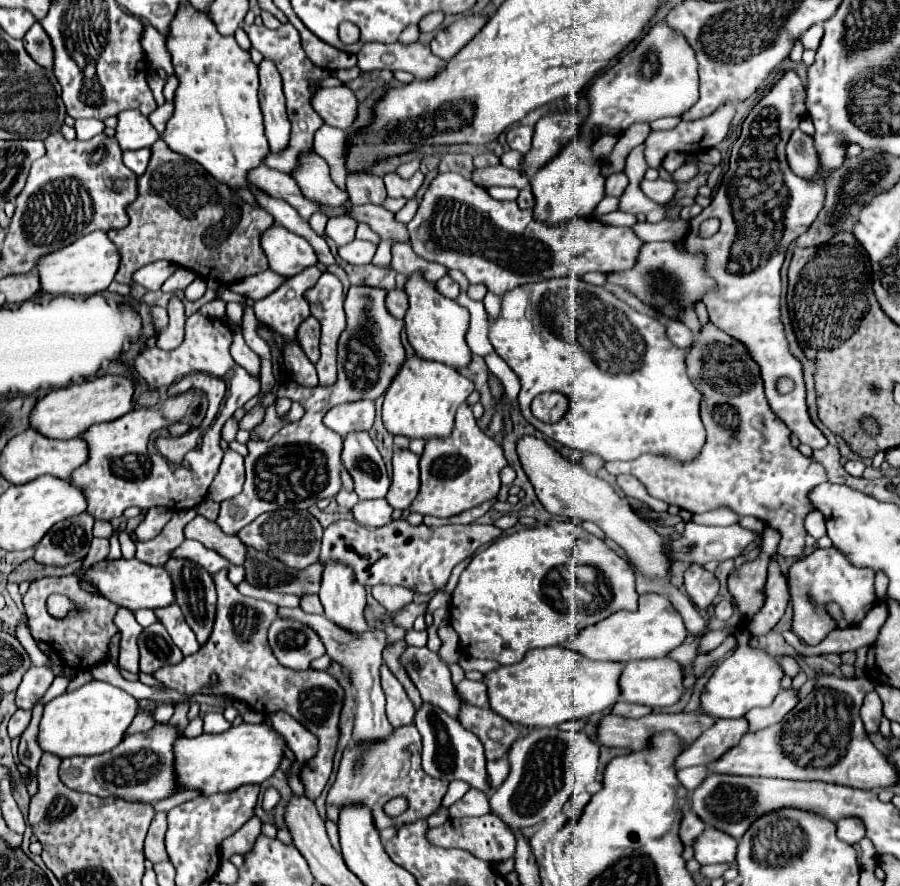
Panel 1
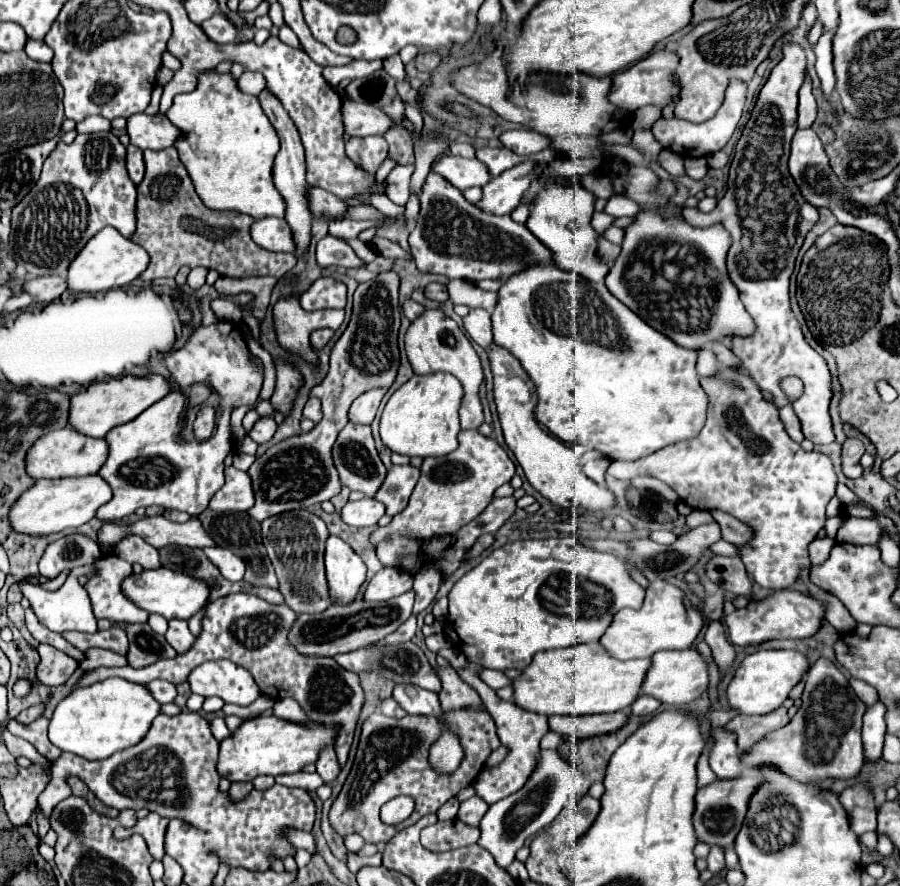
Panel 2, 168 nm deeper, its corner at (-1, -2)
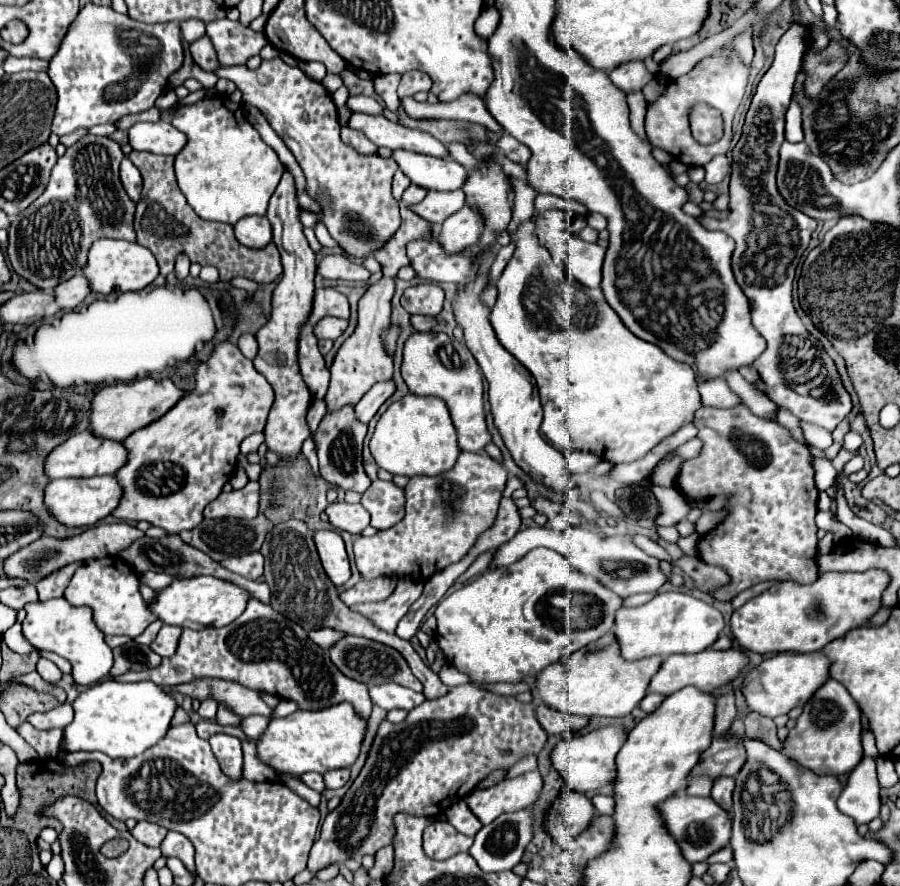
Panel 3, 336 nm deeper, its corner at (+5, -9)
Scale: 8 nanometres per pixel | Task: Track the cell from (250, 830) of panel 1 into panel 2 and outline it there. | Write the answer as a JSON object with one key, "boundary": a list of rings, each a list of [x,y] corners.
{"boundary":[[[283,828],[281,830],[281,836],[293,846],[293,848],[305,848],[309,850],[311,854],[315,854],[315,840],[309,832],[303,832],[303,830],[297,830],[297,828]]]}

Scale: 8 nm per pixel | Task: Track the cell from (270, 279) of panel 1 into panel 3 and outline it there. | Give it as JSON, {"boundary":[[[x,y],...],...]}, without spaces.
{"boundary":[[[327,255],[319,265],[319,275],[325,279],[347,279],[347,281],[367,281],[371,273],[363,267],[347,259],[345,255]]]}

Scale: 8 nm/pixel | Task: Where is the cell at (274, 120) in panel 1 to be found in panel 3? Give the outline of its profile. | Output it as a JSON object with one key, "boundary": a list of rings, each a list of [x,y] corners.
{"boundary":[[[287,171],[283,173],[275,193],[271,195],[267,219],[273,225],[273,243],[277,245],[283,261],[283,277],[279,285],[273,291],[273,307],[269,321],[255,333],[255,339],[259,343],[257,357],[253,359],[255,369],[267,377],[269,385],[275,391],[275,403],[269,411],[267,427],[265,427],[265,445],[269,451],[277,453],[279,459],[291,461],[301,453],[303,441],[311,437],[311,429],[307,425],[307,409],[313,401],[309,387],[305,385],[299,361],[297,361],[297,345],[299,345],[299,333],[303,325],[309,319],[311,307],[313,307],[313,277],[315,277],[315,251],[309,247],[301,223],[299,223],[299,203],[297,203],[297,191],[293,175]]]}

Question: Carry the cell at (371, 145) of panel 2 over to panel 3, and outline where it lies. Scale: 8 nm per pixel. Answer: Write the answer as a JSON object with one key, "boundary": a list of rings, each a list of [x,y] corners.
{"boundary":[[[343,125],[341,127],[341,139],[343,139],[343,143],[351,145],[359,153],[367,153],[367,155],[377,153],[377,145],[373,145],[373,141],[369,141],[361,131],[349,129],[349,125]]]}

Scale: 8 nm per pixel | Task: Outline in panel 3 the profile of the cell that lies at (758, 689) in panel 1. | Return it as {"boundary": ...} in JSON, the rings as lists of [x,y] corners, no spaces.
{"boundary":[[[815,651],[807,655],[779,653],[765,659],[759,667],[749,671],[743,683],[743,695],[751,711],[757,711],[763,717],[773,719],[777,715],[787,715],[793,707],[803,707],[809,701],[809,697],[829,679],[831,679],[829,659],[823,655],[823,651]]]}

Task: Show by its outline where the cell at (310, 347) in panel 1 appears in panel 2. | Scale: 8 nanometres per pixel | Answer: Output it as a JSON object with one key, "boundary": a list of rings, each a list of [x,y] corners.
{"boundary":[[[327,328],[315,330],[315,332],[311,332],[311,346],[317,348],[317,350],[321,350],[331,340],[331,336],[333,336],[333,332],[327,330]]]}

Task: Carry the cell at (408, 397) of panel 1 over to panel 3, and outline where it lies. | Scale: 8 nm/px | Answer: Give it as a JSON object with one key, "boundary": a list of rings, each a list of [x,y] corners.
{"boundary":[[[411,393],[389,405],[389,409],[381,415],[375,425],[375,433],[371,437],[369,447],[375,463],[381,469],[405,477],[441,475],[453,469],[461,453],[455,427],[443,401],[439,397],[417,397]]]}

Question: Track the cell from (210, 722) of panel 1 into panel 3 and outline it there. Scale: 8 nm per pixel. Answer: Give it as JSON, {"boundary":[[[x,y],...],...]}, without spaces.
{"boundary":[[[219,733],[219,735],[211,737],[209,743],[211,743],[211,749],[213,749],[223,773],[229,775],[231,779],[241,779],[241,771],[243,771],[241,741],[233,735]]]}

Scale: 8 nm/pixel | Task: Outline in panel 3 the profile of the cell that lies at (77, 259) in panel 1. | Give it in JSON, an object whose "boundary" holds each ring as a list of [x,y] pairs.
{"boundary":[[[99,239],[93,243],[89,251],[89,261],[83,273],[89,279],[91,289],[95,293],[111,295],[111,293],[125,293],[125,291],[141,291],[143,287],[151,285],[159,277],[159,265],[155,255],[137,243]]]}

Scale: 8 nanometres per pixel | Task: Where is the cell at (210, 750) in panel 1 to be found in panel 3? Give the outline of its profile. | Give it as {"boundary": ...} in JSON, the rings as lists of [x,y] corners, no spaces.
{"boundary":[[[331,705],[329,709],[319,711],[295,711],[293,715],[273,719],[259,737],[257,751],[259,757],[271,765],[277,773],[293,773],[303,775],[307,771],[327,773],[331,769],[345,769],[351,767],[359,753],[361,743],[365,739],[367,731],[367,719],[361,719],[361,715],[355,713],[353,705]]]}

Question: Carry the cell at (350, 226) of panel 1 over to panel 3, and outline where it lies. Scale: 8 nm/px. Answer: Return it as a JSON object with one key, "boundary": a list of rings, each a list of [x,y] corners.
{"boundary":[[[271,59],[271,61],[261,61],[259,69],[255,71],[247,69],[245,65],[235,65],[235,67],[219,67],[215,73],[219,77],[231,79],[237,85],[237,89],[243,93],[243,103],[259,109],[273,127],[273,131],[293,153],[293,157],[297,159],[297,163],[305,173],[305,181],[307,181],[305,191],[311,199],[315,199],[323,207],[321,211],[323,223],[327,225],[331,237],[339,243],[343,253],[347,257],[365,259],[373,255],[377,249],[381,249],[401,225],[399,203],[391,195],[391,179],[393,173],[399,169],[399,165],[393,159],[385,159],[381,155],[361,155],[349,145],[345,145],[339,137],[337,109],[331,99],[331,93],[321,83],[307,77],[299,67],[291,67],[281,59]]]}

